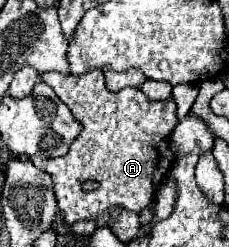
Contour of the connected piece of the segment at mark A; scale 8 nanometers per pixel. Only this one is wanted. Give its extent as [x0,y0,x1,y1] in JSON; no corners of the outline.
[41,69,179,227]

